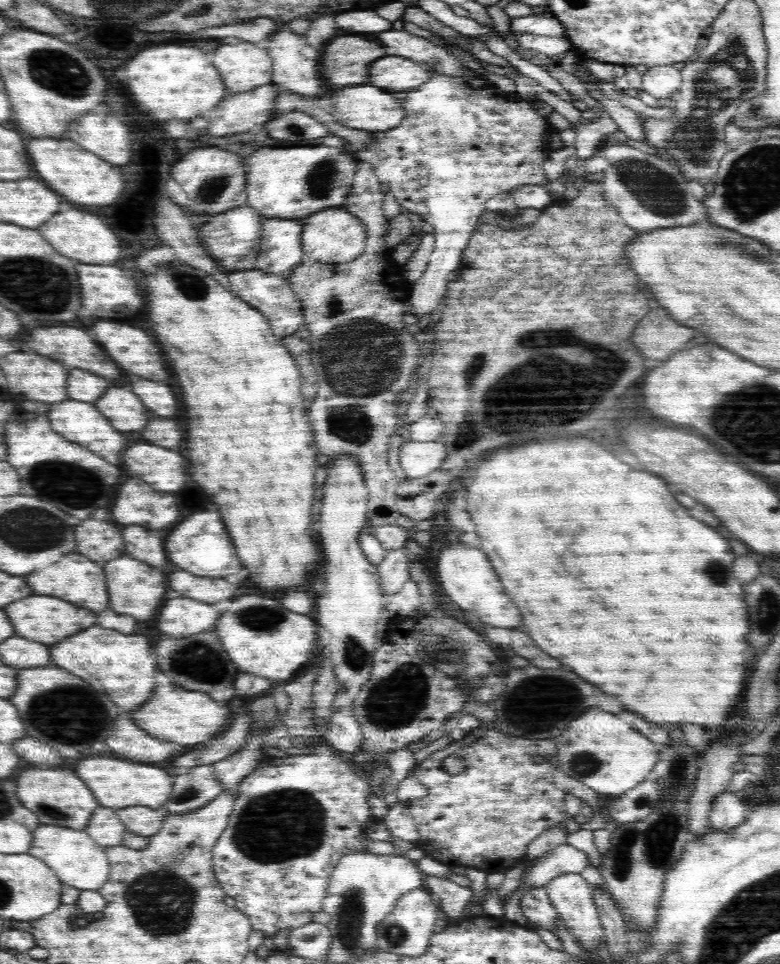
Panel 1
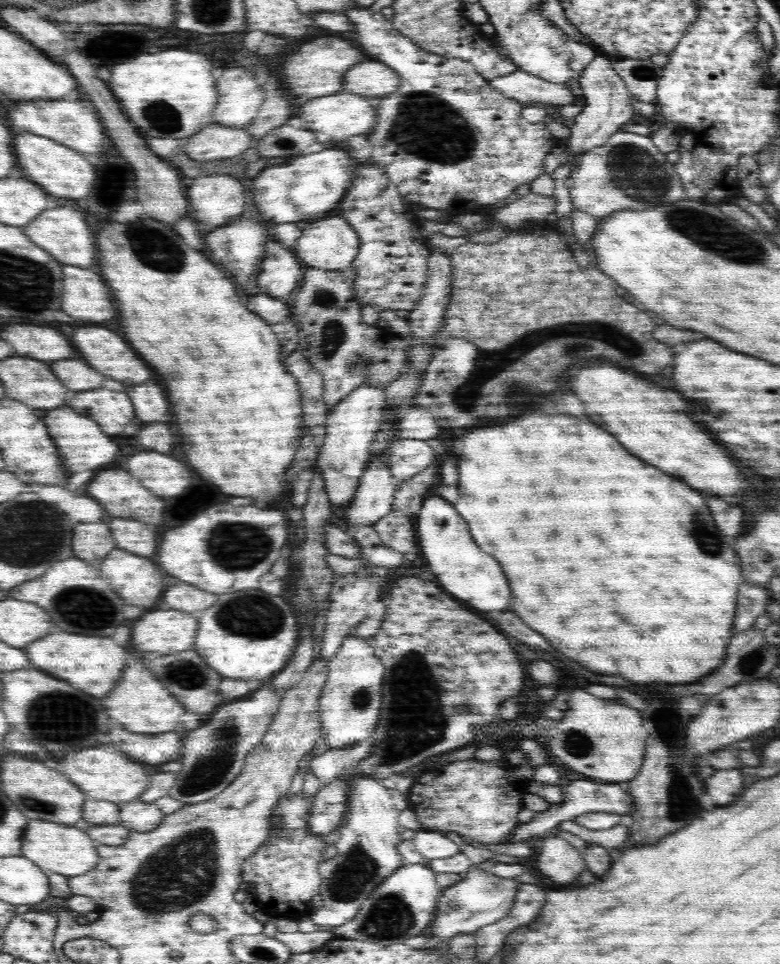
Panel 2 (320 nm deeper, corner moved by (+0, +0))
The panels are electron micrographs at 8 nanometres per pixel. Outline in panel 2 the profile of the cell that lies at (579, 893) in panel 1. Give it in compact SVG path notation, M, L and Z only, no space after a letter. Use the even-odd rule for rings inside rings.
M557 835L541 838L538 846L540 854L536 872L546 881L556 882L559 887L577 885L577 877L587 869L581 852Z

